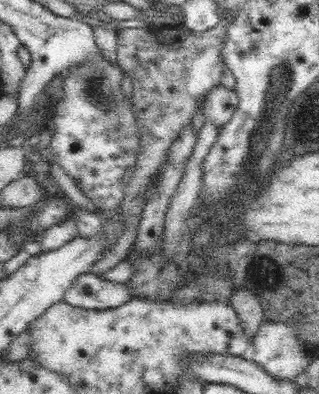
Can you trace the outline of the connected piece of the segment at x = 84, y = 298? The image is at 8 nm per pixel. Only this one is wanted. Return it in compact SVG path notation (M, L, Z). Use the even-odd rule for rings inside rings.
M93 271L80 277L65 294L65 301L85 310L105 310L128 301L124 284L111 284Z

